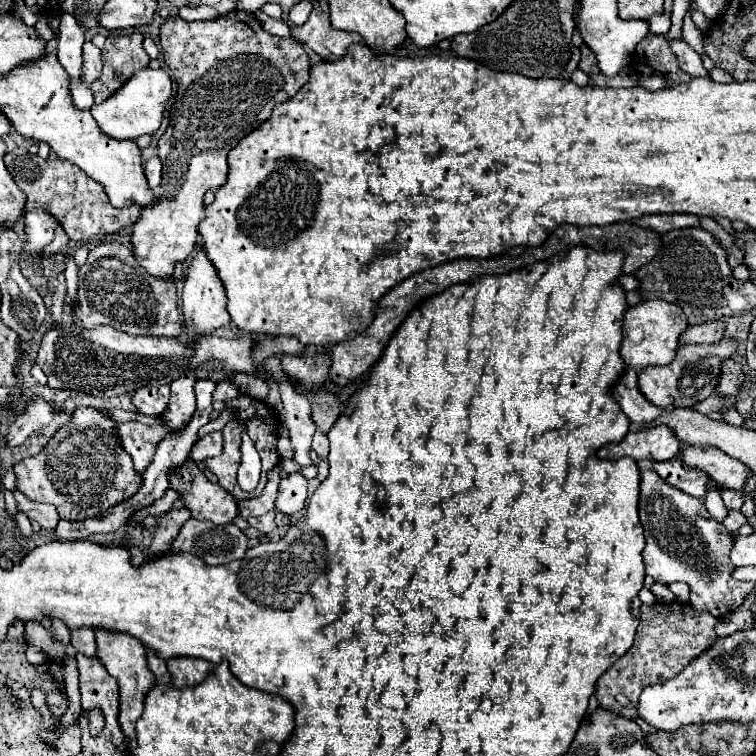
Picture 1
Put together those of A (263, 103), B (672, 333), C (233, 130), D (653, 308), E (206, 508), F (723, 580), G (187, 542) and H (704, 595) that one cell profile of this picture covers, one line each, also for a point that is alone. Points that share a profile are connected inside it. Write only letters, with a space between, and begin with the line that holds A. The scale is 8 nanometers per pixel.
A C
B D
E
F H
G

